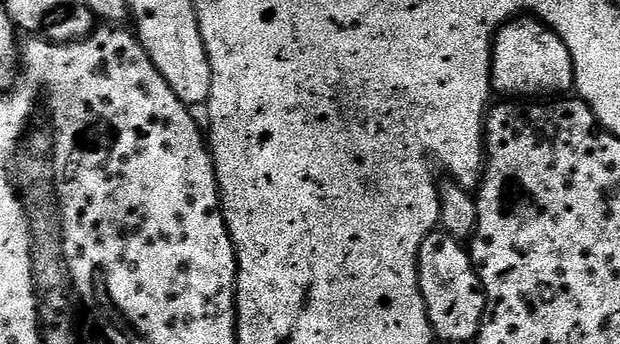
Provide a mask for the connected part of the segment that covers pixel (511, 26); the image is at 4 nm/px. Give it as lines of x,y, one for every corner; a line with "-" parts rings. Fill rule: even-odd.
513,17
501,27
492,44
492,85
501,96
532,101
537,97
564,97
573,90
576,66
572,64
570,49
544,23
535,17

